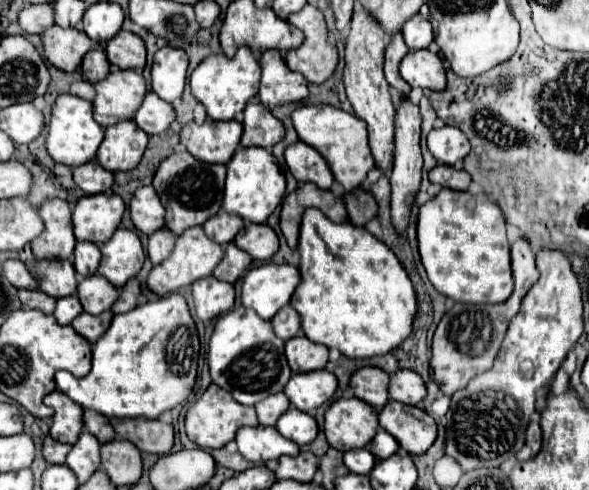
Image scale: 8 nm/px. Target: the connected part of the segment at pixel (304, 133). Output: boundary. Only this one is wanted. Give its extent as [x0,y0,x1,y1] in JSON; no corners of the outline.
[291,104,375,192]

